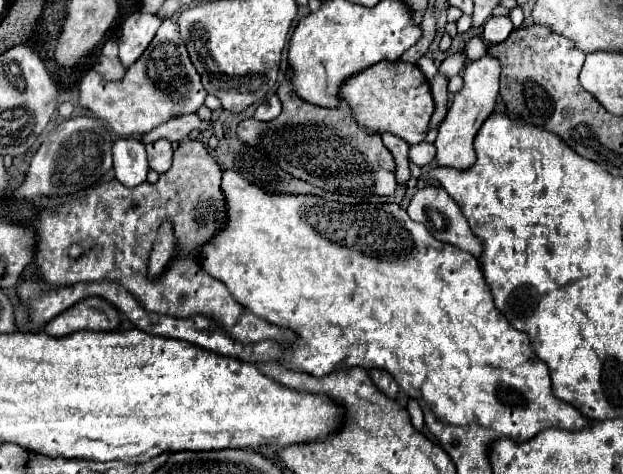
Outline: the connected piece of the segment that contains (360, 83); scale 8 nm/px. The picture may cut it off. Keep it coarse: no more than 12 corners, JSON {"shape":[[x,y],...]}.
{"shape":[[382,60],[342,82],[354,122],[420,144],[434,110],[416,64]]}

